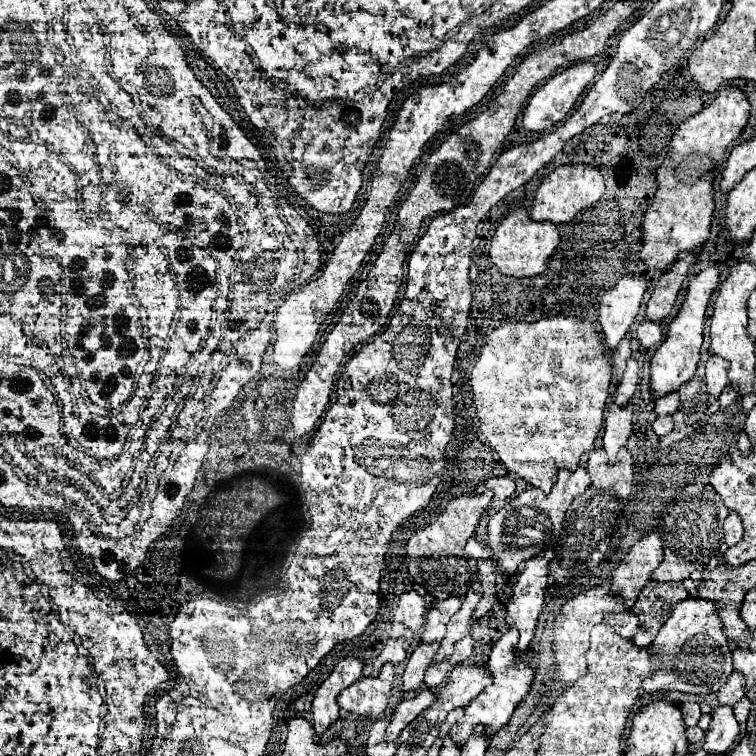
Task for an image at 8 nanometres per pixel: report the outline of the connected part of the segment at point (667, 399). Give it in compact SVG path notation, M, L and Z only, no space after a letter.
M668 393L668 395L664 395L664 397L660 397L660 399L656 401L654 411L656 411L658 415L674 415L674 413L678 411L678 407L680 407L678 393Z

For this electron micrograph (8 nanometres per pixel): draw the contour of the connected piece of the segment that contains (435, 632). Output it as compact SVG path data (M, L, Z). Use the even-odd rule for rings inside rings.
M448 597L446 601L438 601L432 609L428 609L426 621L424 621L424 631L422 631L422 641L424 643L442 641L448 621L460 609L460 605L462 605L460 597Z

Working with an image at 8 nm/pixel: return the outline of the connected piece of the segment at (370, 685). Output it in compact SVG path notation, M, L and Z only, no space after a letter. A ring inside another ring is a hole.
M364 677L338 695L338 705L354 715L378 719L390 699L392 683L380 677Z

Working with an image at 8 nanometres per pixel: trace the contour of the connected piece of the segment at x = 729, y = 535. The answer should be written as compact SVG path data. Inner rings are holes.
M730 513L724 521L724 541L726 545L736 545L742 539L742 521L740 517L736 517L736 513Z

